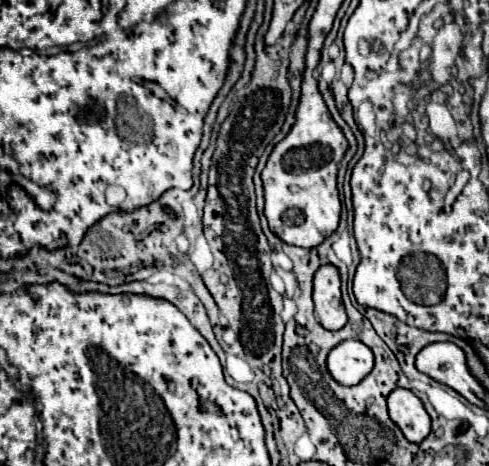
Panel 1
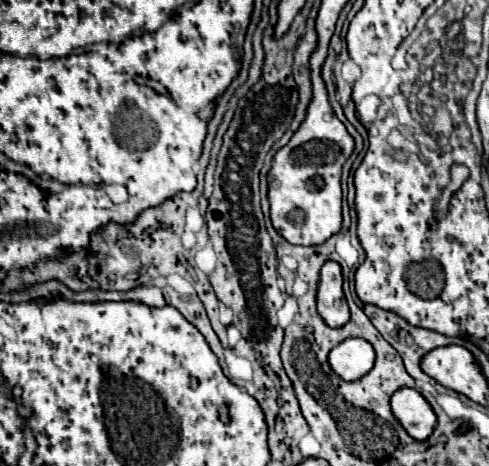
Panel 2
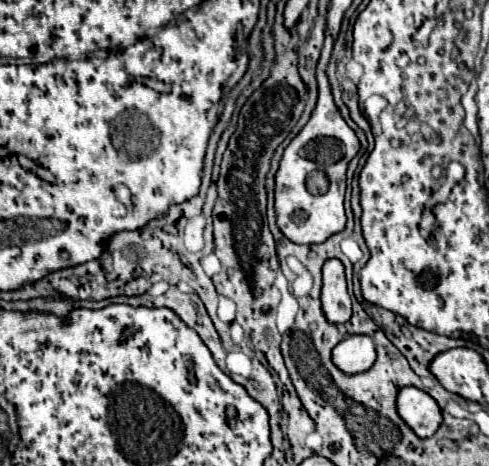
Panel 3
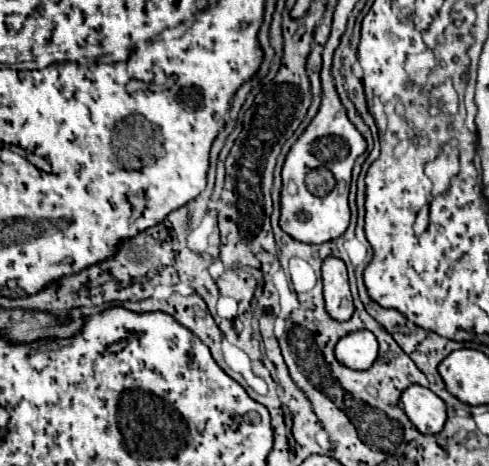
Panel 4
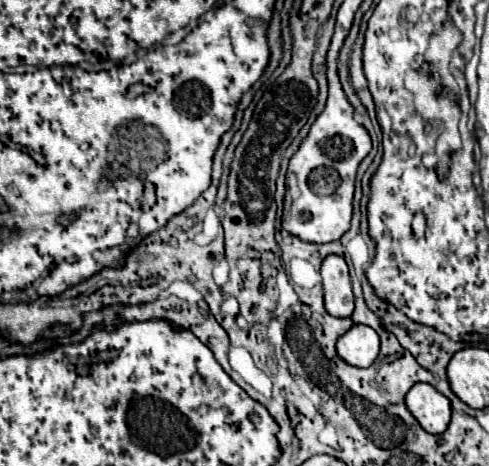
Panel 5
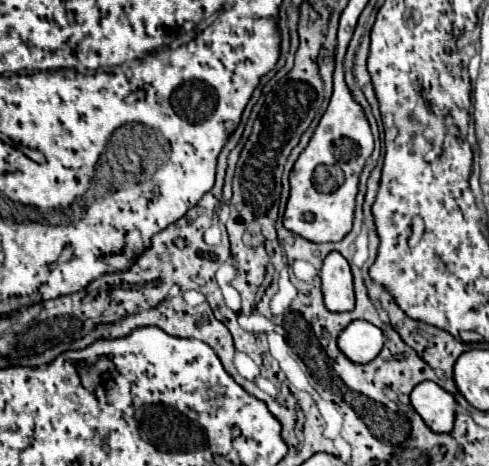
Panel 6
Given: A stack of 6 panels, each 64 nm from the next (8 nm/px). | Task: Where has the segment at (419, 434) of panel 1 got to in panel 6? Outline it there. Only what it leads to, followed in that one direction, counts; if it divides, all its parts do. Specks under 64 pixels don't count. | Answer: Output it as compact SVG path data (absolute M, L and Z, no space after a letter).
M420 382L410 394L412 408L432 432L450 432L454 426L456 400L434 382Z

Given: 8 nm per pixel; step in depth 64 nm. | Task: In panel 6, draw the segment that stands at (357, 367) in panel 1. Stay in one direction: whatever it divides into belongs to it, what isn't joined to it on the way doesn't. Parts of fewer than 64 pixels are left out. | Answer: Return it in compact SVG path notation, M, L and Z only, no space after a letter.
M354 320L340 336L338 336L338 348L342 354L356 362L356 364L368 364L372 362L384 346L382 332L364 320Z

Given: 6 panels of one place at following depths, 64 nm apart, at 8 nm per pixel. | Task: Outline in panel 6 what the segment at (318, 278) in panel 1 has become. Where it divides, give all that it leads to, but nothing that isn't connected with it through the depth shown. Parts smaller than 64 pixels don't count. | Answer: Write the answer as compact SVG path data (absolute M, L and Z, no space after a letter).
M330 252L324 258L320 280L324 286L324 304L330 312L350 312L354 308L352 272L340 252Z

